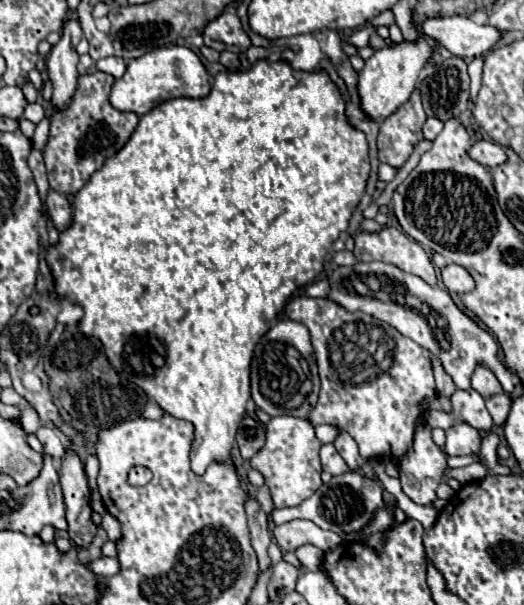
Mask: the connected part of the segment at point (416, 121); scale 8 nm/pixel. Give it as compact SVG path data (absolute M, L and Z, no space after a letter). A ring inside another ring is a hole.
M416 89L408 103L396 109L390 117L386 117L380 125L378 135L378 157L382 163L392 167L402 167L410 157L414 145L422 139L422 125L426 121L426 113L422 109L420 91Z

